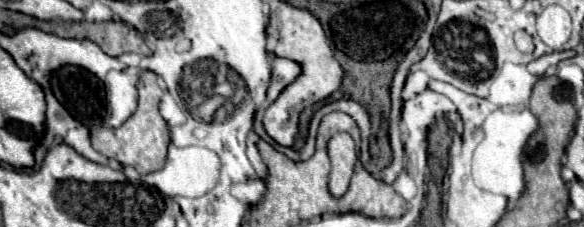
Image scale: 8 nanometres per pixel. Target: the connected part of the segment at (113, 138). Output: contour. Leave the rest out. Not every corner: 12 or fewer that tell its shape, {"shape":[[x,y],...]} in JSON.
{"shape":[[141,72],[139,108],[125,126],[89,126],[97,152],[161,170],[169,128],[157,74]]}

